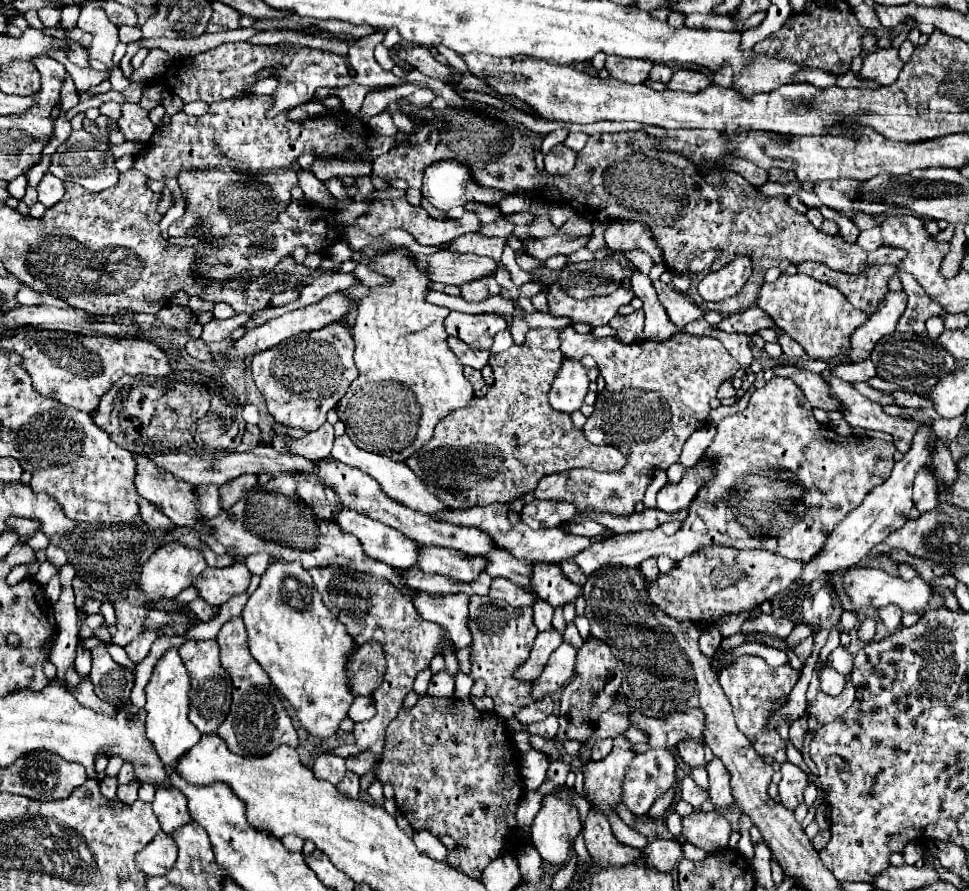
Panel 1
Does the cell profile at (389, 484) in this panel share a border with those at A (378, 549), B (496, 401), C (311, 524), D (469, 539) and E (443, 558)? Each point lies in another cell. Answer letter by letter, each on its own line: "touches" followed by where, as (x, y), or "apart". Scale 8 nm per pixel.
A: apart
B: touches (425, 485)
C: apart
D: touches (381, 488)
E: apart

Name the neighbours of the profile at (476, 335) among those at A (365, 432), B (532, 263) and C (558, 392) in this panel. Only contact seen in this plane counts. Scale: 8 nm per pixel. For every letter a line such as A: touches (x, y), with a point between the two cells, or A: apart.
A: touches (444, 325)
B: apart
C: apart

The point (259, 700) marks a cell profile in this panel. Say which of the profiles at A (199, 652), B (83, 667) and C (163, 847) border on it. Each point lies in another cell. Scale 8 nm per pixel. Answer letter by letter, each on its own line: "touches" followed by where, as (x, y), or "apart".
A: touches (220, 662)
B: apart
C: apart

